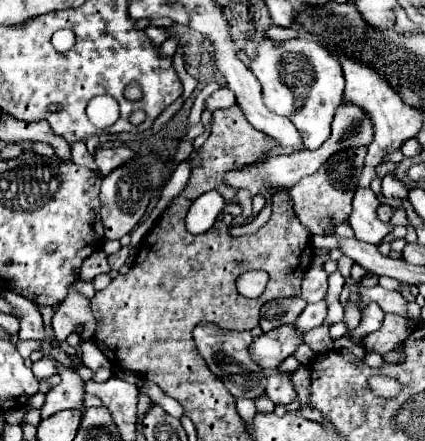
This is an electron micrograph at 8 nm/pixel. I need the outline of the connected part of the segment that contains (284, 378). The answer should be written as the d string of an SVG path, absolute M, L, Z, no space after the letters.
M283 373L271 375L269 385L267 385L267 397L273 403L283 403L283 405L293 403L297 399L297 393L295 393L295 387L293 387L291 375L283 375Z

